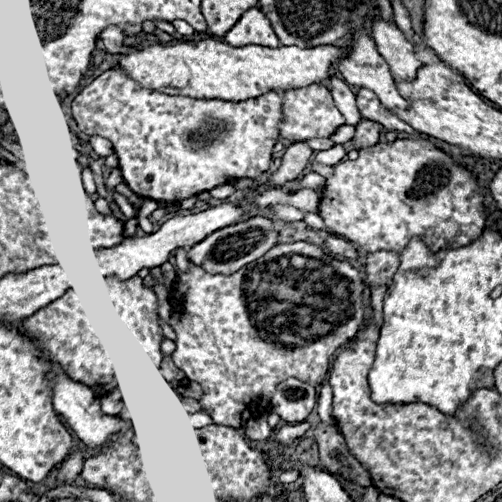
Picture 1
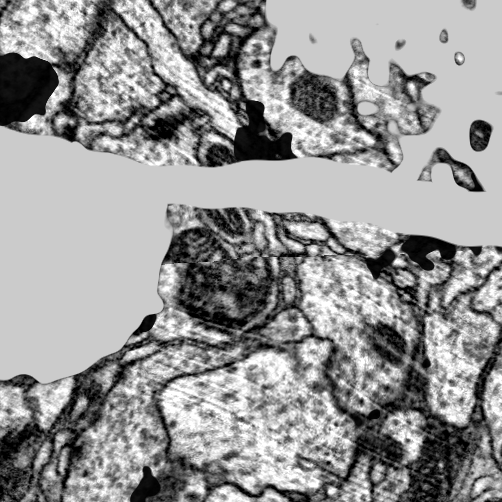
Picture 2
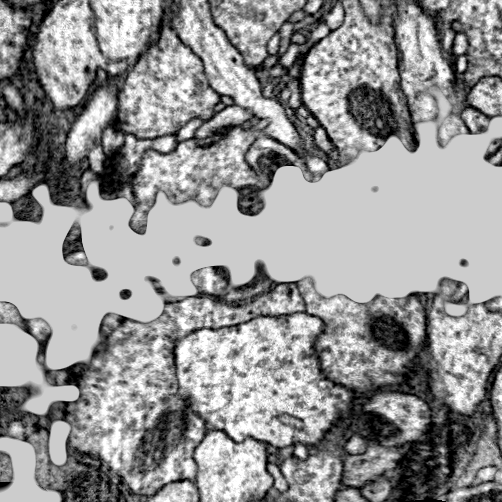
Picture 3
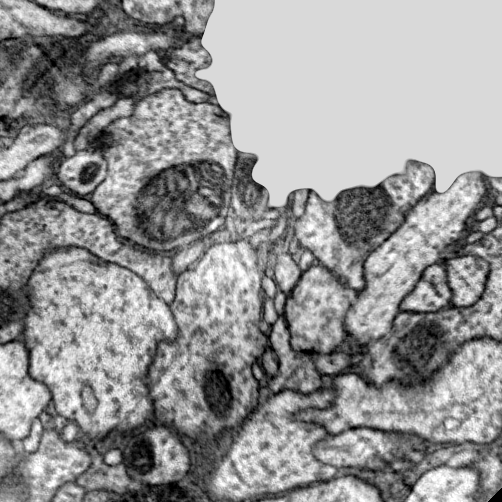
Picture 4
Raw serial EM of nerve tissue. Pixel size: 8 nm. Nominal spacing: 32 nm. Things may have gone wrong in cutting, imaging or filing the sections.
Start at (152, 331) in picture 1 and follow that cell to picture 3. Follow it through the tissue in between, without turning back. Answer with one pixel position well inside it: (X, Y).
(170, 85)

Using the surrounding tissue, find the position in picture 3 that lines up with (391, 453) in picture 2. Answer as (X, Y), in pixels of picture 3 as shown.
(377, 428)

